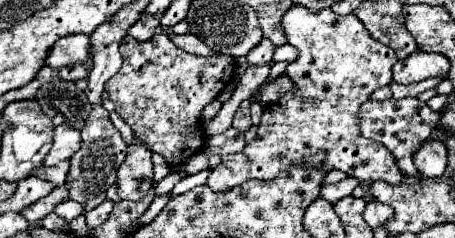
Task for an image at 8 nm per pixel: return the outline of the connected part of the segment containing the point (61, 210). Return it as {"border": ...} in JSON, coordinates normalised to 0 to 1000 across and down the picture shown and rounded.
{"border":[[[143,840],[143,849],[134,849],[134,857],[125,857],[121,866],[121,899],[125,908],[134,908],[138,924],[147,924],[147,933],[156,933],[160,916],[169,916],[182,882],[174,882],[178,866],[169,857],[169,849],[156,849],[156,840]]]}

